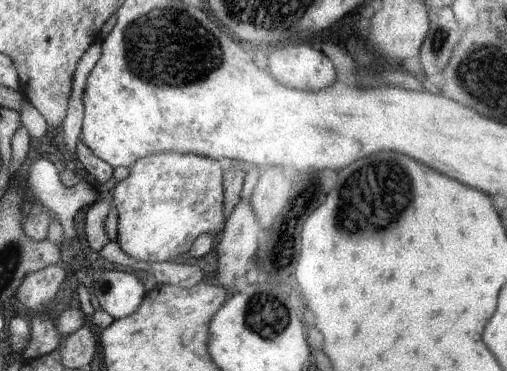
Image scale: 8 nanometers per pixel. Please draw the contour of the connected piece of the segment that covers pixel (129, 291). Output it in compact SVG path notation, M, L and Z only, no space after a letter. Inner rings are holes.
M104 270L94 280L94 295L100 302L101 310L114 319L132 314L146 295L143 283L126 270Z

